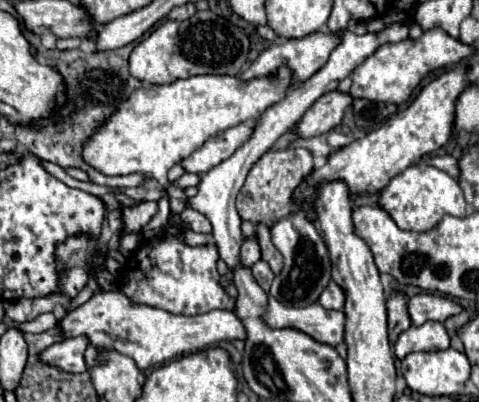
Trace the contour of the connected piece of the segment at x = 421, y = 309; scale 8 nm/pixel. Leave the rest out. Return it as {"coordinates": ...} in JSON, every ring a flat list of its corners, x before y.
{"coordinates":[[420,292,420,294,414,294,408,298,408,312,410,312,412,324,420,326,428,320,444,322,448,316,462,312,462,306,448,300,446,296]]}

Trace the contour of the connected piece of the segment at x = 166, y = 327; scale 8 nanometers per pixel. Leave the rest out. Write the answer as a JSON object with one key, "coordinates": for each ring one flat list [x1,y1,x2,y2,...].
{"coordinates":[[118,290,96,292,84,306,66,314,60,328,66,338,86,334,90,344,96,348,116,348,126,356,132,356,140,370,170,360,178,354,210,348,218,342,246,340,246,328,234,312,212,310,198,316,176,316,160,308,132,304]]}

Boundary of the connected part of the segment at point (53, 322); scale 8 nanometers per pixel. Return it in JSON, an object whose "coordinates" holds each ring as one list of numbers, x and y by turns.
{"coordinates":[[52,312,41,314,35,320,18,325,22,331,28,333,41,333,57,325,57,319]]}

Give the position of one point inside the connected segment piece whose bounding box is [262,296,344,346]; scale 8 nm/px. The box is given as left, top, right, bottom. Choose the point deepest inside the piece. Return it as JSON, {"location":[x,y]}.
{"location":[327,327]}

